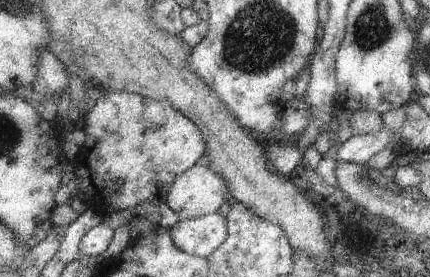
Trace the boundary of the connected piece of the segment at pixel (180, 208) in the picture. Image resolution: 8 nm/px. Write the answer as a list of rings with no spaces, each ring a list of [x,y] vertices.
[[[195,165],[175,179],[167,205],[182,221],[215,214],[225,202],[231,202],[226,180],[210,166]]]

